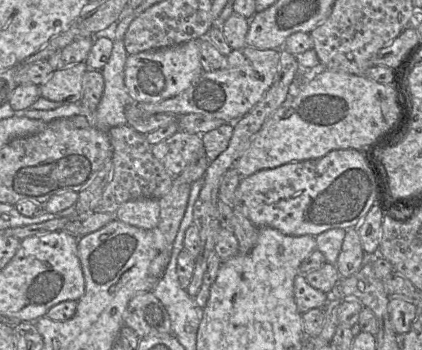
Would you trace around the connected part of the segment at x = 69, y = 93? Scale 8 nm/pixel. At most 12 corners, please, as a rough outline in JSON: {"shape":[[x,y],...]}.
{"shape":[[85,61],[54,70],[40,97],[80,102]]}

